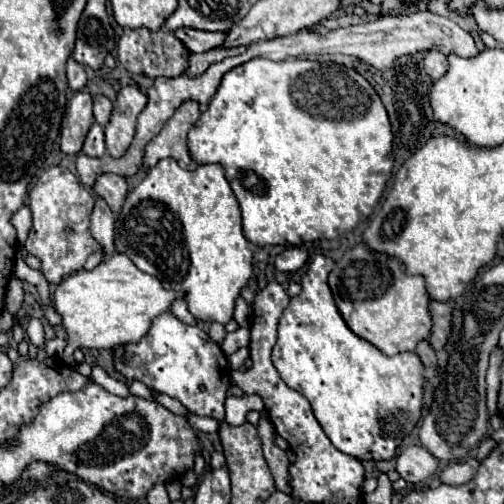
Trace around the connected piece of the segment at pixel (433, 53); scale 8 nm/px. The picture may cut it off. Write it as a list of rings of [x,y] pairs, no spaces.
[[[429,50],[429,54],[425,56],[425,70],[433,80],[441,78],[447,72],[447,56],[439,50]]]

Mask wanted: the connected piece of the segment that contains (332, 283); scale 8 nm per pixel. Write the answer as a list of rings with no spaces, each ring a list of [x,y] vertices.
[[[357,244],[347,250],[339,262],[335,262],[329,274],[329,288],[349,330],[371,342],[385,356],[413,352],[417,342],[425,340],[431,332],[427,310],[429,296],[425,292],[423,278],[405,274],[399,260],[379,252],[369,252],[365,244]]]

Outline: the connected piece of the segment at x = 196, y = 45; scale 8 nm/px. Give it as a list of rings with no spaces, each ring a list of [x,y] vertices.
[[[179,28],[173,32],[189,52],[207,52],[225,40],[225,32],[203,32],[195,28]]]

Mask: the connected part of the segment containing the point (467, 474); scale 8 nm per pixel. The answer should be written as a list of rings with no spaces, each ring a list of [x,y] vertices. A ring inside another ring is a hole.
[[[469,458],[467,462],[447,464],[447,468],[439,474],[439,478],[441,478],[443,484],[465,484],[473,478],[477,468],[479,468],[477,458]]]

